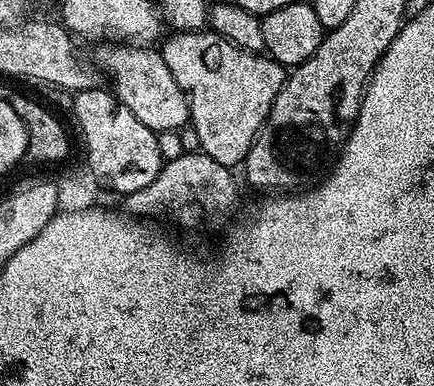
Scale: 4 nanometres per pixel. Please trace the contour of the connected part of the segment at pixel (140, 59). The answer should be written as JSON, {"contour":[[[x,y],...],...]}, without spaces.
{"contour":[[[106,43],[102,49],[102,65],[100,69],[111,81],[112,92],[120,104],[128,107],[136,115],[136,119],[156,132],[179,130],[190,120],[190,108],[184,91],[172,79],[172,71],[168,71],[168,63],[164,63],[161,52],[157,48],[129,43]]]}

